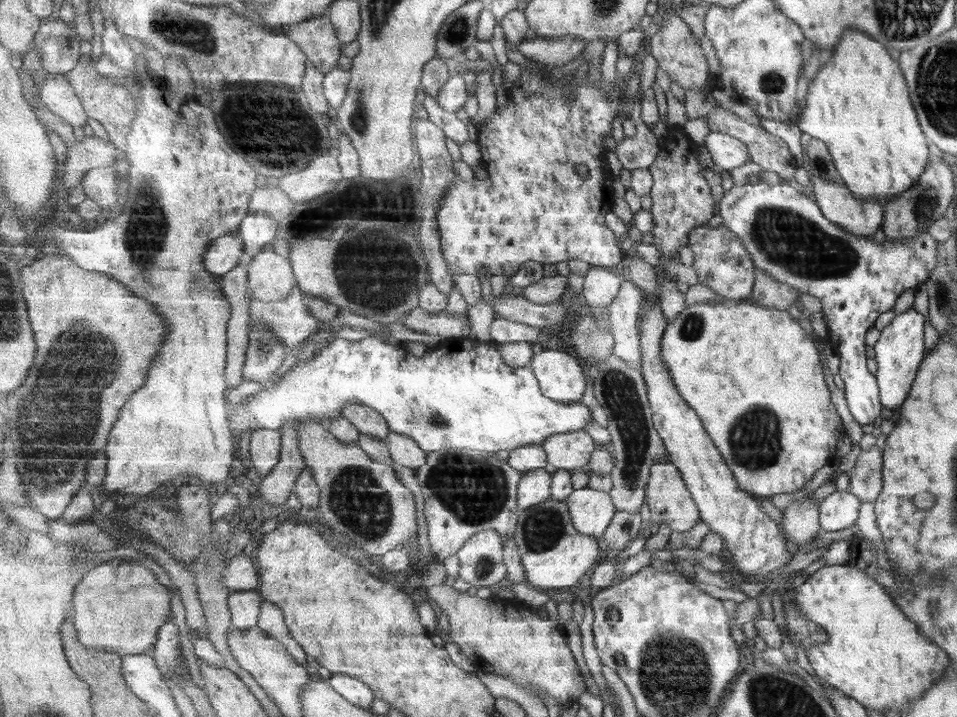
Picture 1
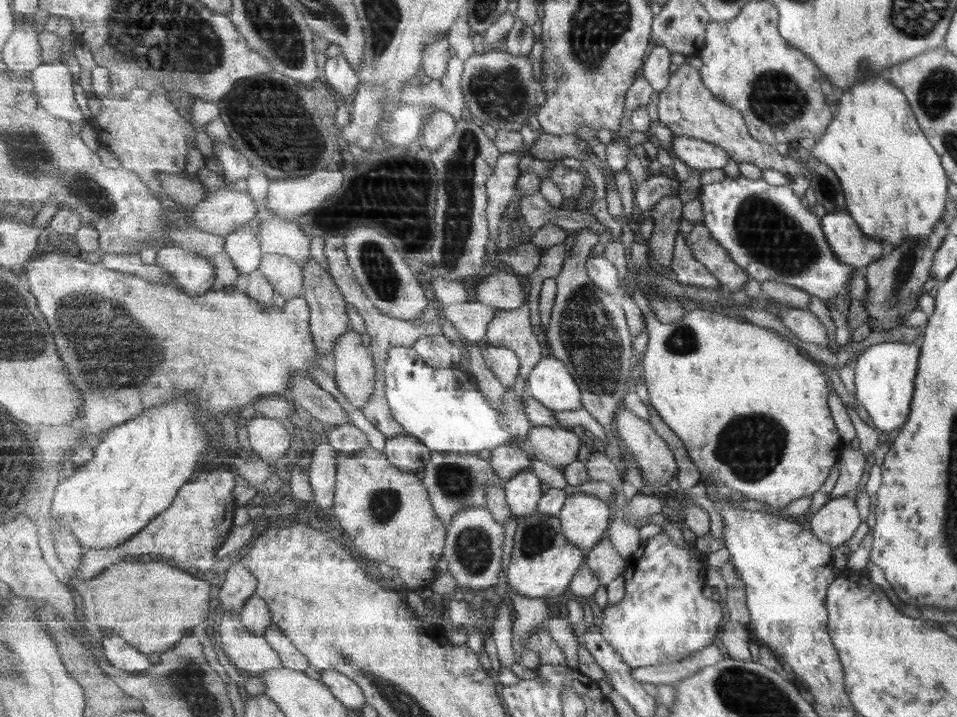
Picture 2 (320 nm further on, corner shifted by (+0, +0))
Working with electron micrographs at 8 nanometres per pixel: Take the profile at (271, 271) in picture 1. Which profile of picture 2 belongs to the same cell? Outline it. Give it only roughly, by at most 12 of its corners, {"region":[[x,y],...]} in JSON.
{"region":[[265,253],[259,270],[286,301],[304,296],[303,269]]}

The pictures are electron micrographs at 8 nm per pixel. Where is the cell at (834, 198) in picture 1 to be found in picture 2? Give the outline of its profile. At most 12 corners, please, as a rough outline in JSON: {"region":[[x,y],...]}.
{"region":[[845,210],[820,227],[834,257],[855,269],[887,248],[863,234]]}

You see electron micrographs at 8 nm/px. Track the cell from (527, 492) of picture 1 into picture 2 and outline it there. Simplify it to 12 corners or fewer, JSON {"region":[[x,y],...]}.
{"region":[[532,468],[506,482],[515,516],[538,511],[544,495]]}

